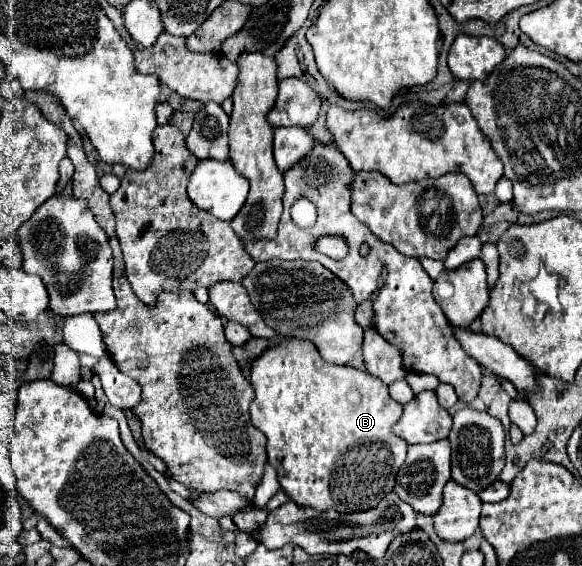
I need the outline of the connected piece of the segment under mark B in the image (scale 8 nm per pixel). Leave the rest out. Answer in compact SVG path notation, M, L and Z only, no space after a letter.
M277 337L275 347L263 351L251 363L249 381L255 389L251 421L265 433L269 465L277 471L283 491L297 505L309 505L317 511L337 509L341 513L349 511L351 505L371 509L393 489L397 471L405 461L407 441L393 433L393 425L401 417L401 403L389 395L387 385L377 377L349 365L325 363L309 341Z

